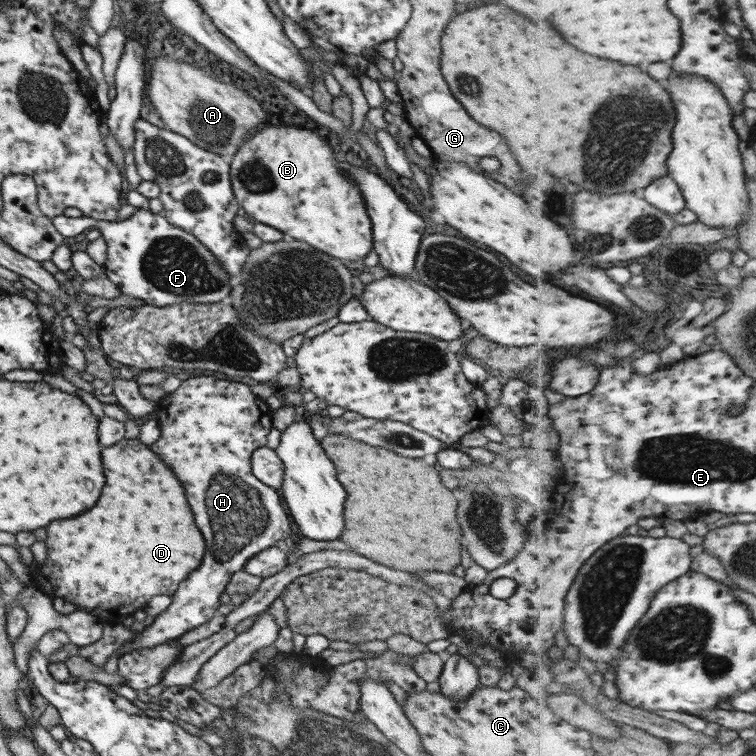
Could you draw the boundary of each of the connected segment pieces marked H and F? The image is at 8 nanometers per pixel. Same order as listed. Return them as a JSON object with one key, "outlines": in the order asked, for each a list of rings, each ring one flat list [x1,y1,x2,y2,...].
{"outlines":[[[194,376,180,383,180,386,171,393,167,393,156,406,157,421,160,425,160,437,150,450,160,456,162,462,170,466,176,478,184,484,184,492,188,504,194,514,194,522,200,528,206,544,206,553,202,563,184,581,179,584,176,592,171,596,170,606,150,620,150,625,136,634,136,639,124,644,115,655,122,656,132,650,153,648,158,644,174,640,189,630,212,620,216,609,222,602,221,594,226,590,226,585,234,572,244,569,246,561,256,553,276,545,276,542,292,535,290,520,285,503,278,490,260,482,252,474,251,456,254,450,262,448,272,430,273,410,266,400,256,396,251,391,251,383,230,381,212,376]],[[143,206,121,221,103,221,90,217,56,216,51,222,63,236,74,238,88,228,98,229,106,241,108,256,104,262,106,276,124,294,163,308,187,302,208,304,228,301,232,286,230,274,220,266,214,254,189,232,176,228,163,214]]]}

